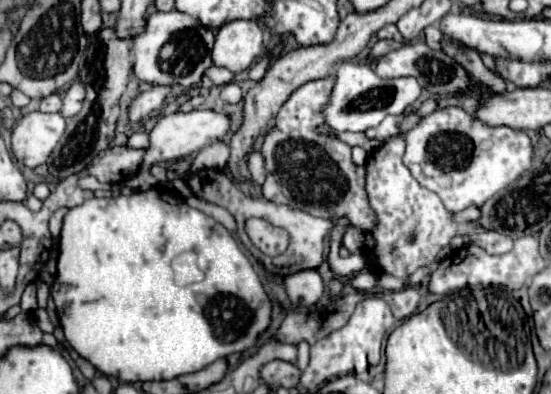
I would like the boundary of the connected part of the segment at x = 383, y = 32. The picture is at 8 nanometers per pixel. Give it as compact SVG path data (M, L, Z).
M394 24L380 28L380 30L376 32L376 38L378 38L378 40L396 40L396 42L402 42L402 40L404 40Z

